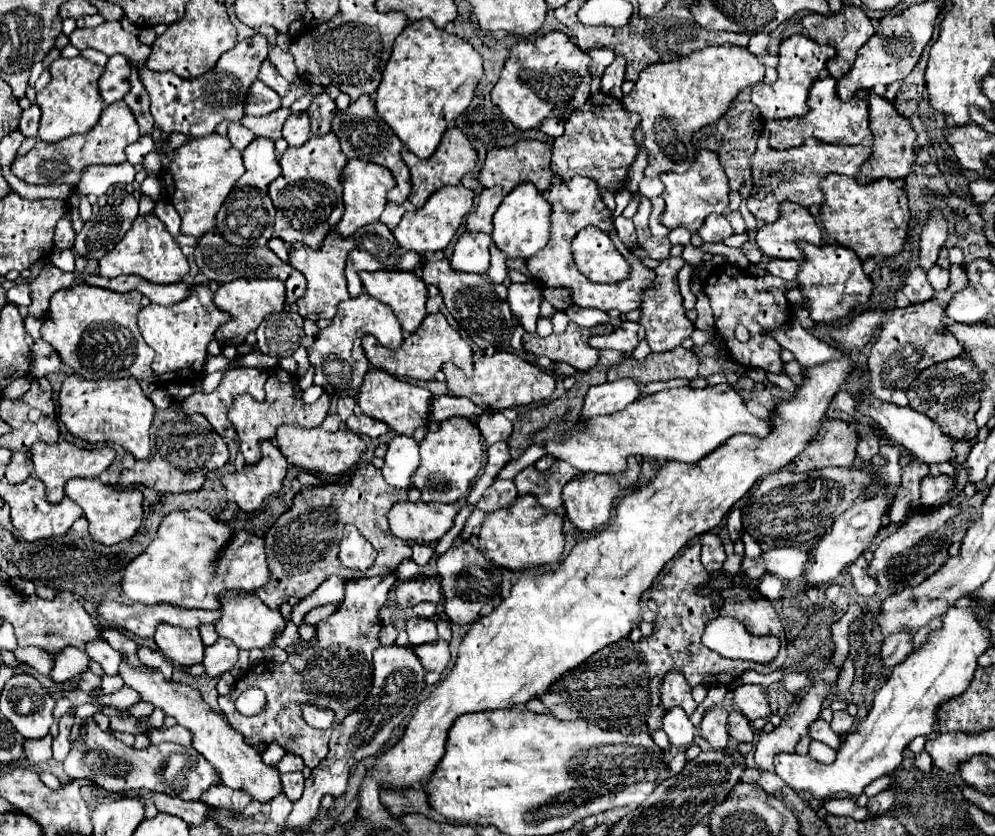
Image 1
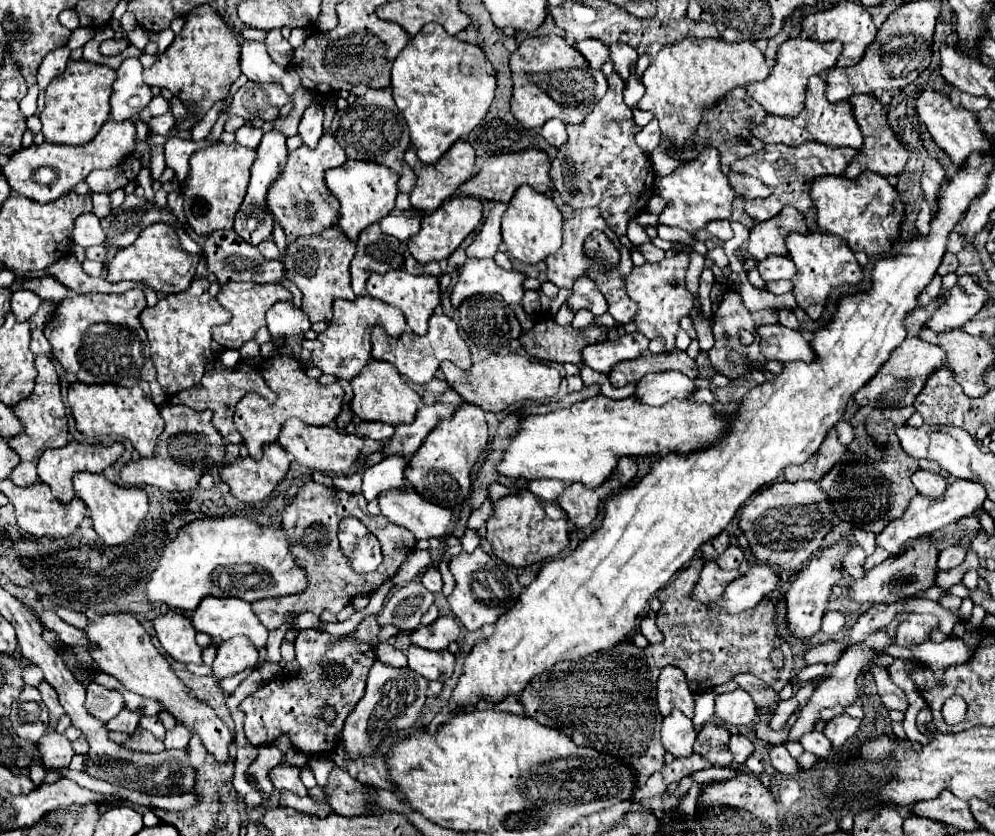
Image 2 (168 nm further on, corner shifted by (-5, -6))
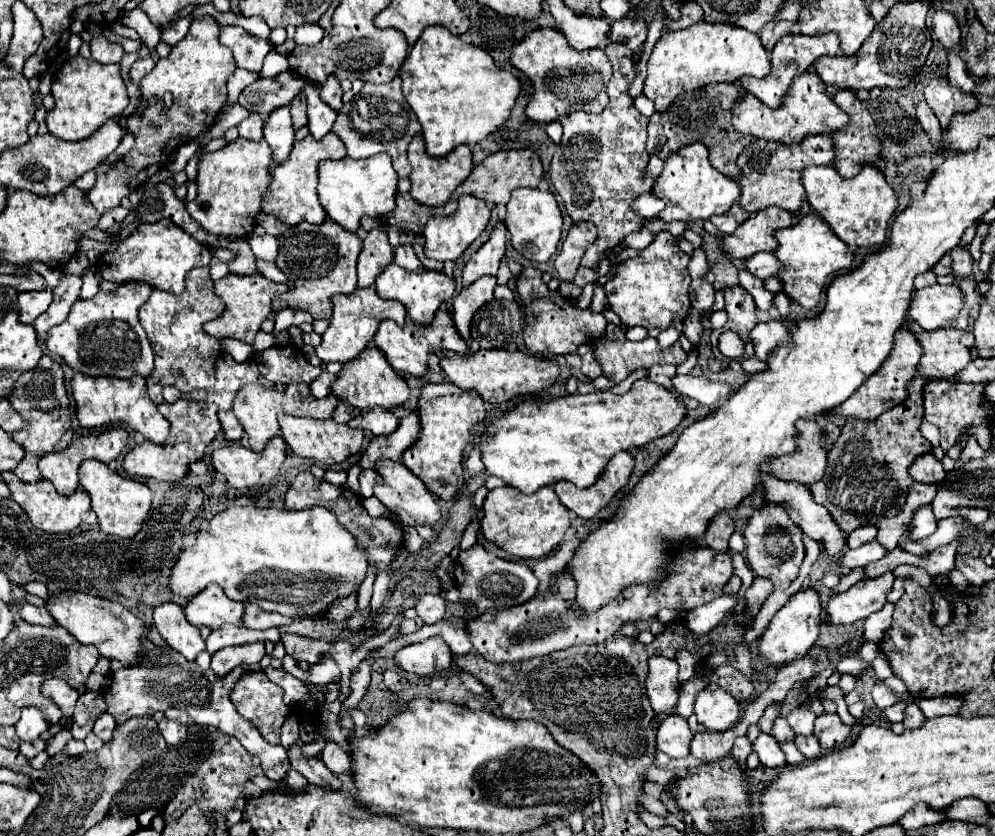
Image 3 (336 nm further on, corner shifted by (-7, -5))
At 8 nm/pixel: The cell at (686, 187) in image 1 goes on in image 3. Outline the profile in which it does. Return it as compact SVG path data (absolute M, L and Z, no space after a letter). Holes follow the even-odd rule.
M700 142L680 148L664 162L664 170L654 184L652 194L664 198L666 208L658 214L664 222L672 220L708 220L714 214L726 214L740 196L740 188L734 180L720 174L708 160L708 148Z

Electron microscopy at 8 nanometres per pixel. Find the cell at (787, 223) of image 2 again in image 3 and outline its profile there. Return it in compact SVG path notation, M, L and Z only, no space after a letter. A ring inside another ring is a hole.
M766 208L756 214L752 214L744 224L738 226L736 232L722 236L722 250L728 252L732 258L748 260L752 254L768 250L774 252L776 242L776 230L792 226L792 212L786 212L782 208Z

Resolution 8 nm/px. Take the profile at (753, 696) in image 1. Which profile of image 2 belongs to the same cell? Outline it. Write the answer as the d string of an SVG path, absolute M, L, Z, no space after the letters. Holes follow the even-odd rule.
M734 689L730 693L722 693L722 695L716 697L714 715L722 723L738 727L738 725L754 723L758 709L754 707L754 701L750 699L750 695L746 695L746 691Z

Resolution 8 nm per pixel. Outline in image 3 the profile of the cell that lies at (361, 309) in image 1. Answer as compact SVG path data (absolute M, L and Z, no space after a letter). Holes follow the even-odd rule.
M374 286L358 288L352 294L334 294L332 304L334 304L334 308L332 308L330 326L322 334L322 344L316 348L316 356L326 364L328 362L346 364L346 362L354 360L368 346L368 342L372 342L372 338L378 330L378 324L382 320L390 318L390 320L394 320L396 324L402 324L402 326L406 322L404 306L400 306L400 302L396 302L396 300L382 300L376 294Z

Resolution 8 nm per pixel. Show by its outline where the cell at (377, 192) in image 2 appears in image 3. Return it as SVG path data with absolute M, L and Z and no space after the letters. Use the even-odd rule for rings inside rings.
M376 154L364 160L344 158L338 162L320 162L320 202L334 222L352 232L360 230L360 218L368 216L378 220L396 208L396 184L398 176L392 168L392 160L388 158L388 154Z

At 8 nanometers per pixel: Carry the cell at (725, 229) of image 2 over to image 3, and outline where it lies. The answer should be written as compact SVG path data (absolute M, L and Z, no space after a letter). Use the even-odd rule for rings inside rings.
M722 214L722 216L712 216L710 222L718 228L720 234L732 234L736 230L736 220L730 214Z

